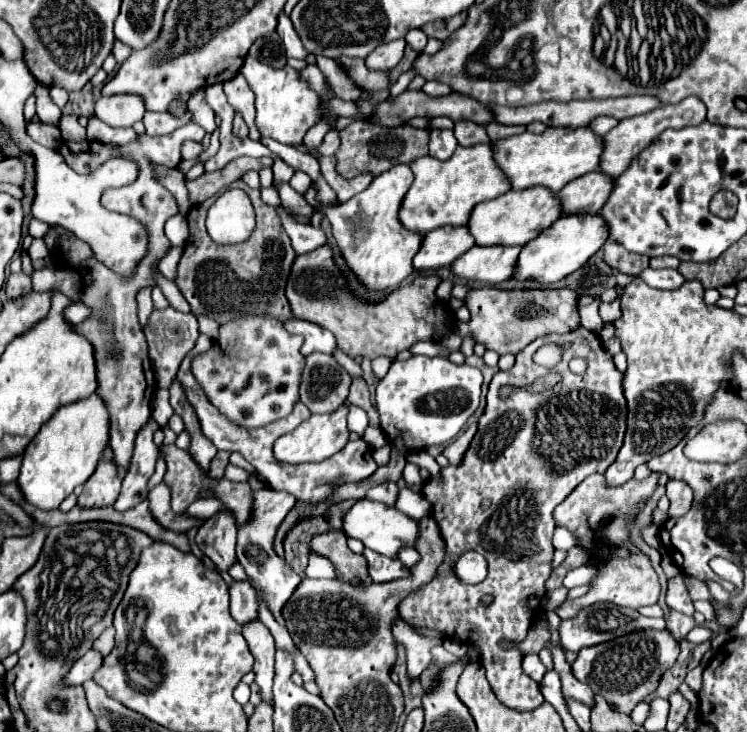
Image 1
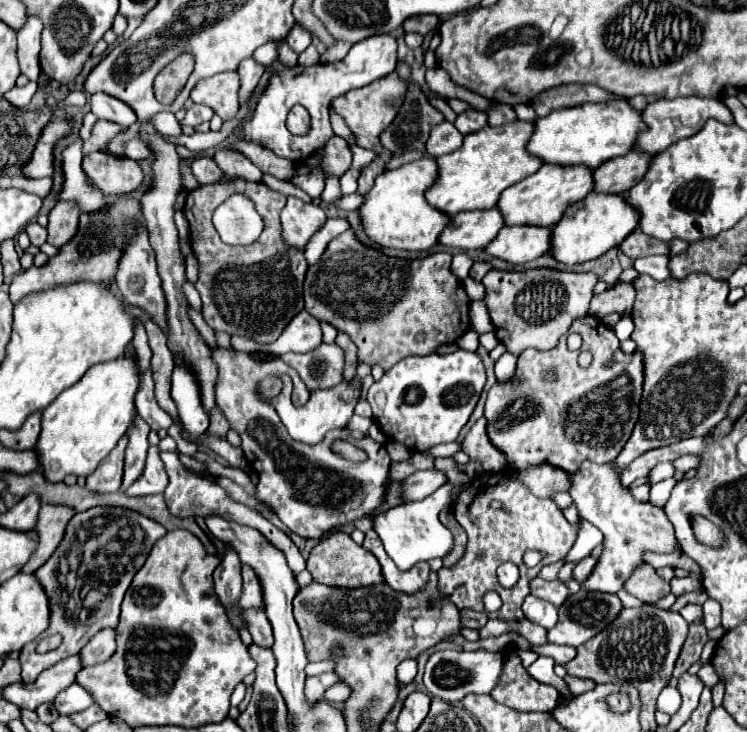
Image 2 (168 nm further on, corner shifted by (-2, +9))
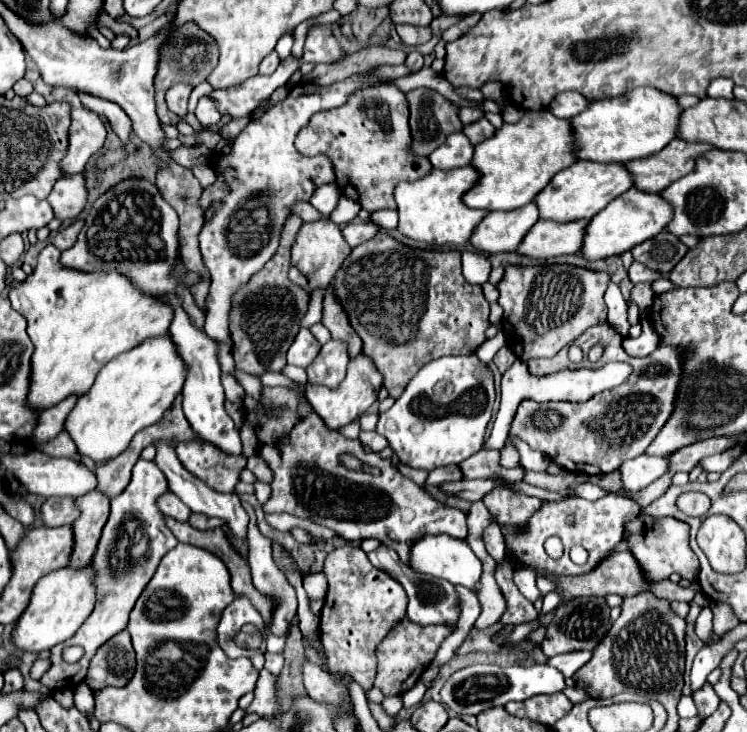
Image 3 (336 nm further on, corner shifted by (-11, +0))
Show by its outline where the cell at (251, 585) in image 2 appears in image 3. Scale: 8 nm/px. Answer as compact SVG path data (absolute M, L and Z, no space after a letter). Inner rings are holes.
M243 503L243 509L247 511L249 515L249 533L247 533L248 539L248 561L249 567L251 567L251 577L253 577L253 585L255 589L269 597L275 607L273 607L273 613L271 613L271 623L269 623L269 631L273 635L283 635L291 617L297 613L297 595L295 595L295 589L293 585L287 581L285 573L281 573L281 569L277 567L272 558L271 540L261 534L261 531L257 529L257 517L255 517L255 511L249 503Z

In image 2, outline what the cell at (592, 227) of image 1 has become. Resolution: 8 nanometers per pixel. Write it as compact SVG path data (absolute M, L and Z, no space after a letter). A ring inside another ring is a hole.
M592 192L570 206L562 220L552 226L550 254L564 264L588 262L606 254L610 248L616 248L630 232L634 232L634 228L638 228L638 210L626 200L626 194Z

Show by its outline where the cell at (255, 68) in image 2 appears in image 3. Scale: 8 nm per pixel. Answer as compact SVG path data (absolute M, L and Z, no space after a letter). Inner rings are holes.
M273 51L273 53L269 53L269 55L261 61L261 65L259 65L259 75L271 75L271 73L275 73L277 67L279 67L279 57L277 57L277 53Z

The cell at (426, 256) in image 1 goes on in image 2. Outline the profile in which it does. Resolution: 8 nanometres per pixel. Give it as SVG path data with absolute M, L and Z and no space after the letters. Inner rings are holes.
M498 208L460 212L456 214L456 220L452 220L442 232L440 244L462 250L486 248L486 244L490 244L490 240L494 240L504 226L506 224Z

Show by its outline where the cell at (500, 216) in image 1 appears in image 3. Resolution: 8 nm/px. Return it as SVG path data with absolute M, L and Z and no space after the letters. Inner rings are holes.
M577 161L571 167L559 171L549 185L535 197L535 205L539 207L541 221L555 221L555 223L569 223L579 219L591 219L599 213L609 201L625 193L633 185L631 175L627 175L625 165L607 165L607 163L593 163L593 161Z

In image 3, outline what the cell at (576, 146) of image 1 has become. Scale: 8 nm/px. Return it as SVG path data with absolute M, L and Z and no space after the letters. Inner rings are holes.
M633 89L611 101L595 101L587 111L571 119L577 161L597 163L627 163L633 159L649 157L661 151L675 139L675 125L679 121L677 97L659 93L657 89Z

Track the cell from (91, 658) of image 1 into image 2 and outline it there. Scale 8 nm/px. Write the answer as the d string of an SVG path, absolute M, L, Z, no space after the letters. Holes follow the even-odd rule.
M70 656L70 658L62 660L60 664L44 670L38 676L38 680L34 680L30 684L26 684L26 682L8 684L2 690L2 698L10 700L18 708L36 710L40 704L52 702L60 690L68 688L74 682L76 672L80 668L82 668L80 666L80 658L78 656Z

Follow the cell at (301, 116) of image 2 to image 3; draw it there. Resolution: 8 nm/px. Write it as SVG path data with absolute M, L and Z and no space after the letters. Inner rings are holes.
M393 85L353 93L347 105L315 113L295 139L295 147L301 155L311 157L325 153L331 157L339 191L367 211L395 209L395 185L399 181L417 181L431 169L427 159L415 157L407 149L409 143L409 105L405 95Z

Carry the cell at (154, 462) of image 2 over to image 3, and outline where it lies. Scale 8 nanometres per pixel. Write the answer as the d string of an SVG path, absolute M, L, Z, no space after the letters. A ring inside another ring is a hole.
M165 491L159 499L157 499L157 507L161 513L175 517L179 521L187 521L191 509L187 509L187 505L183 505L183 501L179 501L179 497L175 497L175 493Z

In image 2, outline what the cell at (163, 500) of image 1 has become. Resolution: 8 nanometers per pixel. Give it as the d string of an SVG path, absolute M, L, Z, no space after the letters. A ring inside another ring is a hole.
M160 452L160 458L162 458L162 462L164 462L164 466L166 466L166 472L168 472L168 476L170 476L170 484L168 484L166 492L164 492L164 498L166 498L166 504L168 504L168 508L170 508L170 512L172 512L174 516L186 518L186 516L208 516L210 512L222 514L226 520L234 520L234 522L238 522L238 524L246 524L246 526L250 526L250 528L256 528L256 530L262 532L264 536L268 536L270 544L274 544L278 550L284 552L286 562L290 564L290 570L292 570L294 574L298 574L298 572L302 572L302 570L306 568L306 560L304 560L304 556L300 554L300 550L296 548L296 544L294 544L282 530L278 530L274 524L270 524L262 514L258 514L256 510L250 510L248 506L242 506L242 504L230 500L228 494L226 494L226 490L224 490L222 486L218 486L218 482L188 472L188 470L184 468L184 464L180 462L178 452Z

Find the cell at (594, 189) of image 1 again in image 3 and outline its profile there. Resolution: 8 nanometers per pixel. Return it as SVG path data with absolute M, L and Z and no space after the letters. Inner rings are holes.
M673 139L665 149L639 161L629 161L627 171L631 173L633 187L645 193L661 193L667 185L687 175L695 167L695 159L709 145L687 145L685 141Z

